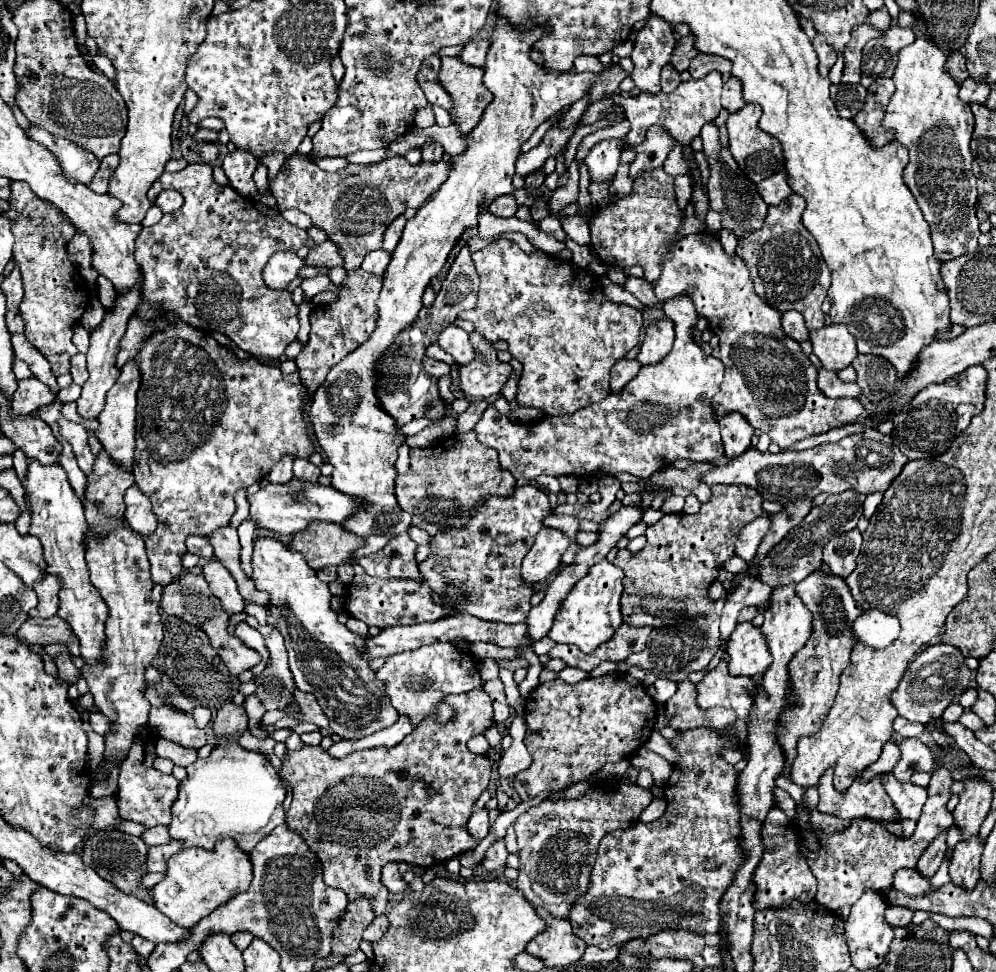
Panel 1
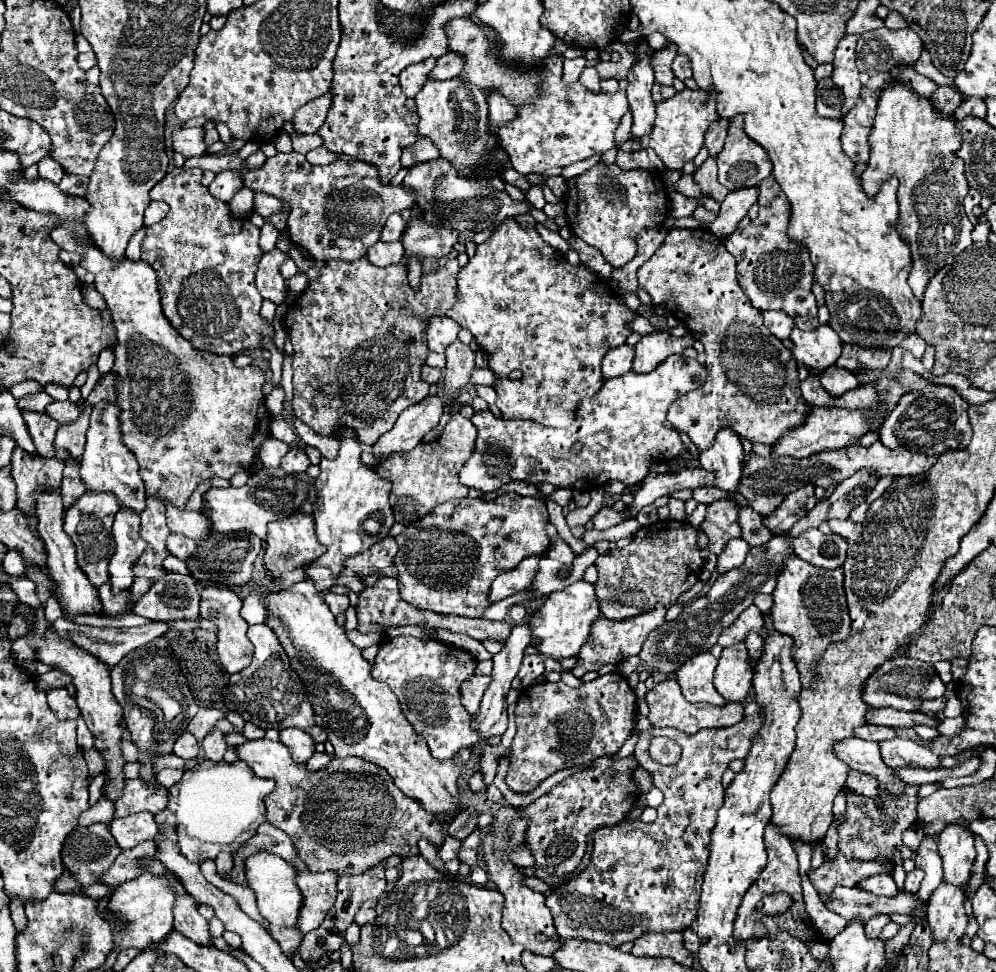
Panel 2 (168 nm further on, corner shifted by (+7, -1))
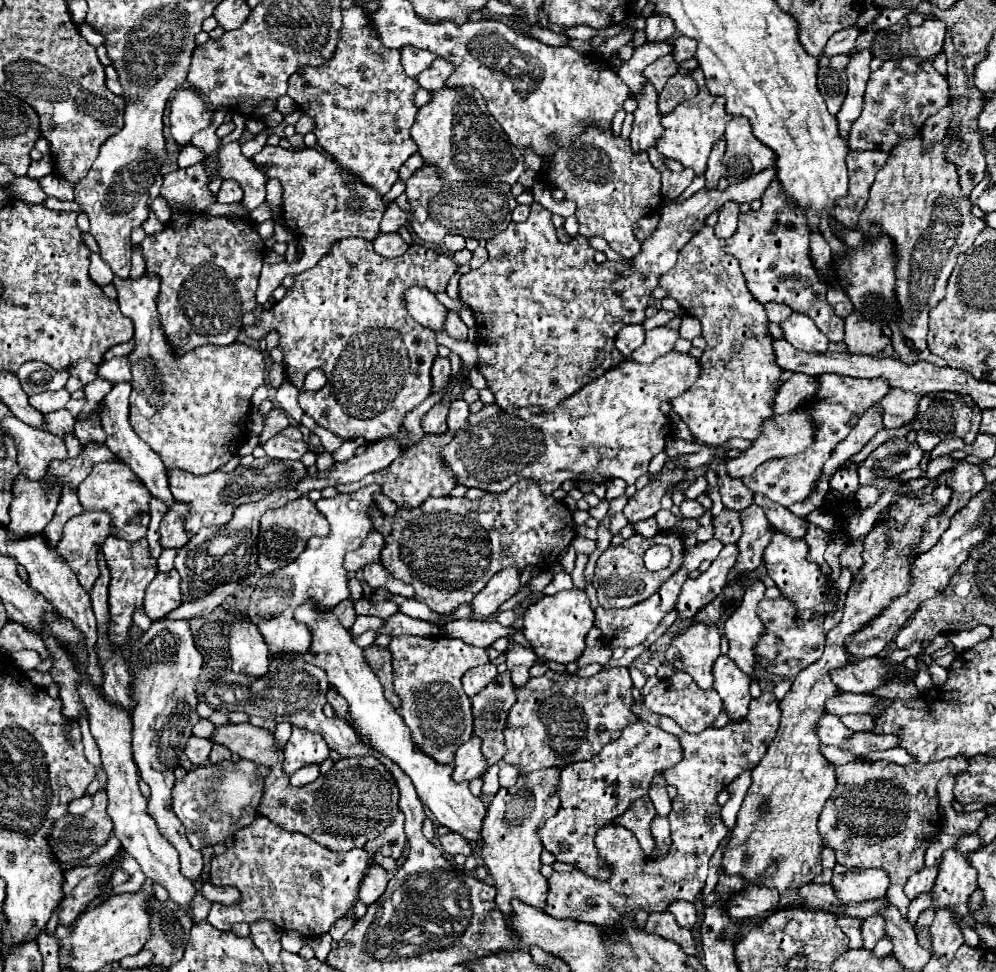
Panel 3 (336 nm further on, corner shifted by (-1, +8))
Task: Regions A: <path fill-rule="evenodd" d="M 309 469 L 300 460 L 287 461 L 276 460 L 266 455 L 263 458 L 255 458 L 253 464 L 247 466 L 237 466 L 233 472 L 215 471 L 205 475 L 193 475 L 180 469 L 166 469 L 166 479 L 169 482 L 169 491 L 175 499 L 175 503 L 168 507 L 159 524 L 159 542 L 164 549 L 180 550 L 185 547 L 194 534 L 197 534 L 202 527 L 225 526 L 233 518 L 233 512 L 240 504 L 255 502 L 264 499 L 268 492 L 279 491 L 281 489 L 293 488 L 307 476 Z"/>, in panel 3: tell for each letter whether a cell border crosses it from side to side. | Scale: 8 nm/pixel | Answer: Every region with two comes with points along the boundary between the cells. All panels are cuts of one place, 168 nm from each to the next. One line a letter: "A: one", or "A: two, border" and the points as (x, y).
A: two, border (175, 503), (184, 502), (189, 507), (184, 513), (183, 528), (186, 535), (190, 538)

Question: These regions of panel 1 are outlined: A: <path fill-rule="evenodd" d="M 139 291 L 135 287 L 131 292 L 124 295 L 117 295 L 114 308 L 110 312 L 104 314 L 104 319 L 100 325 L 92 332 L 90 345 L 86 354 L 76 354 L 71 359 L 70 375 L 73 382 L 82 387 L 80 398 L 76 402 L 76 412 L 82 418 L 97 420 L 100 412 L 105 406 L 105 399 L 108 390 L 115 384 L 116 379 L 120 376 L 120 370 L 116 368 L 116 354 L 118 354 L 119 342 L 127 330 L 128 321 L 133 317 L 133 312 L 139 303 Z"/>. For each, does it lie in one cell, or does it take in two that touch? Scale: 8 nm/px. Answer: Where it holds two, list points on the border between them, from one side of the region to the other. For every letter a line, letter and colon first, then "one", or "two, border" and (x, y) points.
A: two, border (85, 354), (88, 377), (82, 386)

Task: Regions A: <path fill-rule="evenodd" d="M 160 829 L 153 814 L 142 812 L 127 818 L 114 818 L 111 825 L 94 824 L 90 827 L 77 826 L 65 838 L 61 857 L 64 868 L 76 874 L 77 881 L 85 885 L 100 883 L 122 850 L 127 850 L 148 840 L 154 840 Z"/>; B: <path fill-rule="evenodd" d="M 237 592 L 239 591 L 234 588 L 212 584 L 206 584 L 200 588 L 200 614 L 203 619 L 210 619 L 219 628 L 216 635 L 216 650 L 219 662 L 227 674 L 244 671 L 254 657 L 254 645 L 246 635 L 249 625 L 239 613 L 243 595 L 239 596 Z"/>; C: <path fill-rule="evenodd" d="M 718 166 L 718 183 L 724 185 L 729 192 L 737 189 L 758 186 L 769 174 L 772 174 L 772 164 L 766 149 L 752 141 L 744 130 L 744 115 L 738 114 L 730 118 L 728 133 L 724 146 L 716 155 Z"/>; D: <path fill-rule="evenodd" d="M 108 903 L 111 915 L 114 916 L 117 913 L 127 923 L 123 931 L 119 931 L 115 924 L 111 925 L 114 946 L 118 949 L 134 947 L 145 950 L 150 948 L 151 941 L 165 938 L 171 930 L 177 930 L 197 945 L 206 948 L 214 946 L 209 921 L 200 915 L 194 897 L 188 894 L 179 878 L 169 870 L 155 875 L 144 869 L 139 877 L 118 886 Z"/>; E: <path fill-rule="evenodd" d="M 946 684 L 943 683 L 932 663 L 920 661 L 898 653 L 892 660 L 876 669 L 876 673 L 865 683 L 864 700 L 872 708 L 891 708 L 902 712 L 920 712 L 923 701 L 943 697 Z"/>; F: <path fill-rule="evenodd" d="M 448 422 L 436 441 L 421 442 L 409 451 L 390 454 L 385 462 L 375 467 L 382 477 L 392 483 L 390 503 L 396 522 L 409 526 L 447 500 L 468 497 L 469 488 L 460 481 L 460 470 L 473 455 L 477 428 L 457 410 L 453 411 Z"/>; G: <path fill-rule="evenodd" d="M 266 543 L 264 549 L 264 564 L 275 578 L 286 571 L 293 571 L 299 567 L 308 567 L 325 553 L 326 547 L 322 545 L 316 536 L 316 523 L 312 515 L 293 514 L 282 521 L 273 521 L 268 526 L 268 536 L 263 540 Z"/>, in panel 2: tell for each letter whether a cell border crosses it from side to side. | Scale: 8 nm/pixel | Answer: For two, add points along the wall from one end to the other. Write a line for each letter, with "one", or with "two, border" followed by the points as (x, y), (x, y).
A: two, border (108, 825), (110, 833), (122, 849)
B: one
C: one
D: two, border (188, 894), (181, 895), (174, 902), (172, 908), (174, 929)
E: one
F: one
G: one

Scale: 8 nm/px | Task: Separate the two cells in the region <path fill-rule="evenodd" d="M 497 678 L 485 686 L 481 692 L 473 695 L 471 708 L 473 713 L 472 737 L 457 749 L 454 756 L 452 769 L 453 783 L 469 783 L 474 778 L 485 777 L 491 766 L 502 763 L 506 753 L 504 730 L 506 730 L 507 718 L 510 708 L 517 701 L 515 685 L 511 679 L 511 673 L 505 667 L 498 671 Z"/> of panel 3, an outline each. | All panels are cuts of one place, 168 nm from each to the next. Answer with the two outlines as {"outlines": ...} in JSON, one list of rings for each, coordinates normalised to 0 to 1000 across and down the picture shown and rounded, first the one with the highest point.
{"outlines":[[[[507,686],[500,690],[499,698],[501,700],[494,700],[490,706],[487,706],[483,712],[475,715],[473,719],[473,728],[475,734],[475,753],[480,761],[482,761],[482,769],[484,778],[487,779],[488,789],[487,793],[480,798],[485,801],[493,788],[504,785],[508,775],[506,751],[508,751],[509,739],[512,728],[519,721],[517,713],[517,705],[513,699],[513,692]]],[[[477,756],[459,771],[454,791],[455,806],[471,806],[487,793],[488,783],[484,778],[482,761]]]]}

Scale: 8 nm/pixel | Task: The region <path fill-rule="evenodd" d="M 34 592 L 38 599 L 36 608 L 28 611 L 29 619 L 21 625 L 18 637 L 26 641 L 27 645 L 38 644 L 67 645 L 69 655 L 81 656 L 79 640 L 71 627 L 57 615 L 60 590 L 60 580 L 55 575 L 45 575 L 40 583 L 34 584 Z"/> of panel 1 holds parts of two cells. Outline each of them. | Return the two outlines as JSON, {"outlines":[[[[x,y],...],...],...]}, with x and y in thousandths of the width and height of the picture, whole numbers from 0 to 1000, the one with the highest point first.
{"outlines":[[[[45,592],[40,600],[34,601],[33,607],[36,609],[38,622],[28,629],[29,637],[45,637],[57,633],[60,597],[55,592]]],[[[58,633],[45,637],[27,637],[26,641],[21,643],[17,653],[25,658],[27,664],[36,660],[44,665],[63,663],[67,664],[69,674],[81,675],[79,658],[71,645]]]]}

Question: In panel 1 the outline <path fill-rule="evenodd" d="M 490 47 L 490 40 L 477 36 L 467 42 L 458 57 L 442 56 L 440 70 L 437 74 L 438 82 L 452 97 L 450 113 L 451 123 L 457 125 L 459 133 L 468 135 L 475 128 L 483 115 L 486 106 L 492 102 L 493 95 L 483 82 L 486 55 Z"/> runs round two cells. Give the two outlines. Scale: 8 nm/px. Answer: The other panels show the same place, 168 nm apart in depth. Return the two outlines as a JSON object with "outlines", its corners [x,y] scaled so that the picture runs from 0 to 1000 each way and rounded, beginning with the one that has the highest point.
{"outlines":[[[[479,37],[469,43],[460,60],[465,66],[485,71],[488,65],[488,57],[492,48],[492,41]]],[[[444,58],[442,72],[439,76],[440,84],[454,100],[452,116],[453,127],[459,129],[461,137],[470,139],[477,132],[485,118],[488,109],[494,105],[495,98],[485,84],[486,71],[465,66],[458,58]]]]}

